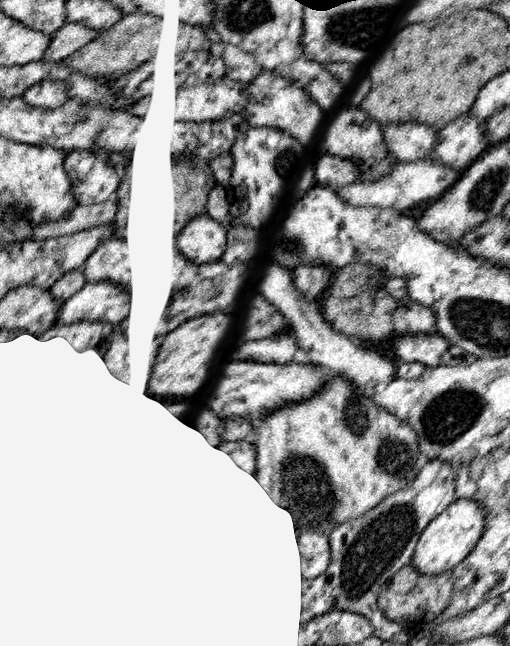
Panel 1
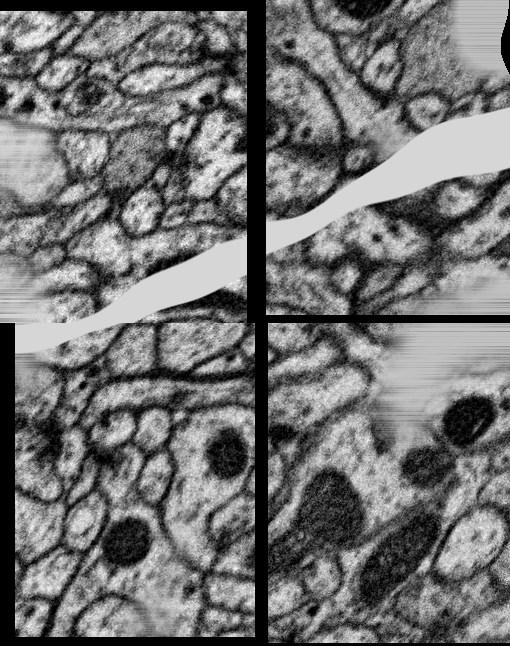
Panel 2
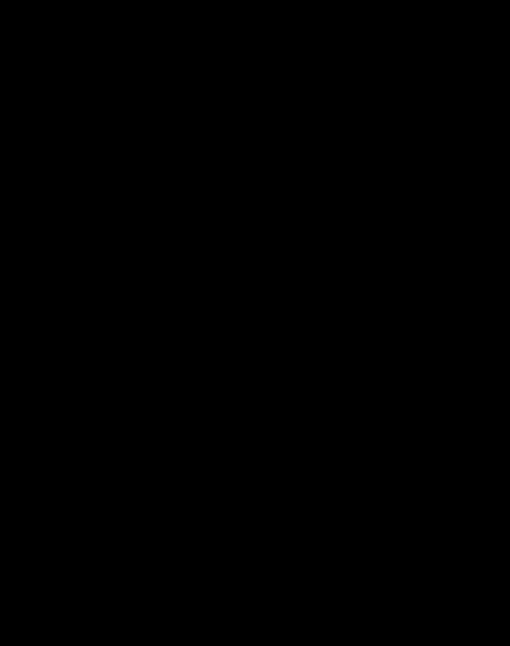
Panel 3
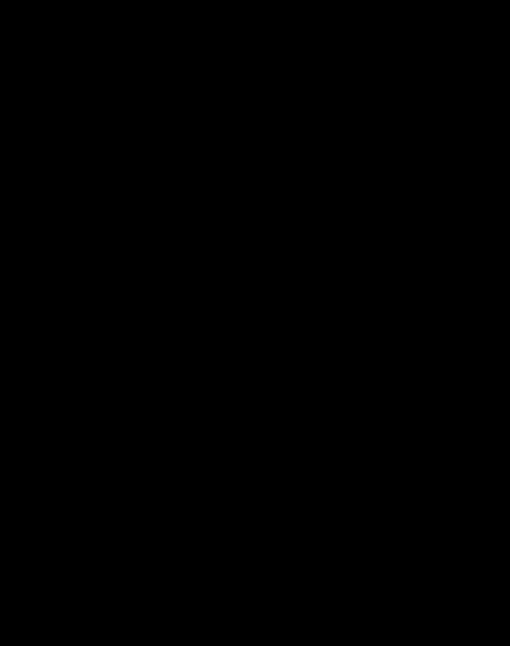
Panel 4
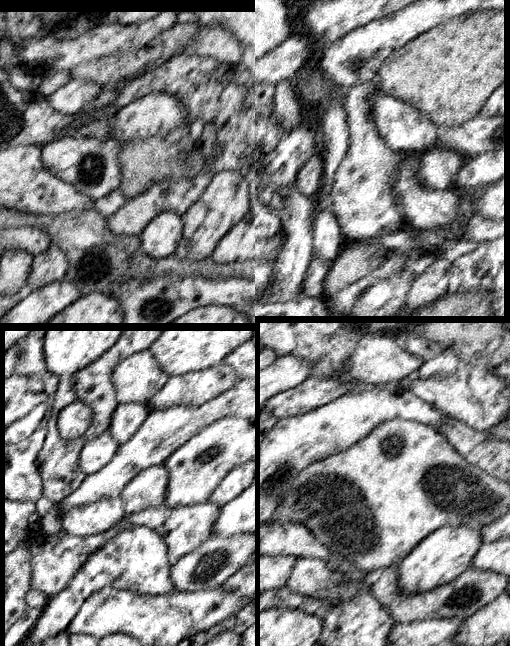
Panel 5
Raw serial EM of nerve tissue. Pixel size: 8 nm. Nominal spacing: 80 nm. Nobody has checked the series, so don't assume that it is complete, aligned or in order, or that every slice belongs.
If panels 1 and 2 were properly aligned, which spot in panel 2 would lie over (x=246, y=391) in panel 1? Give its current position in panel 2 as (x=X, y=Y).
(x=287, y=401)

